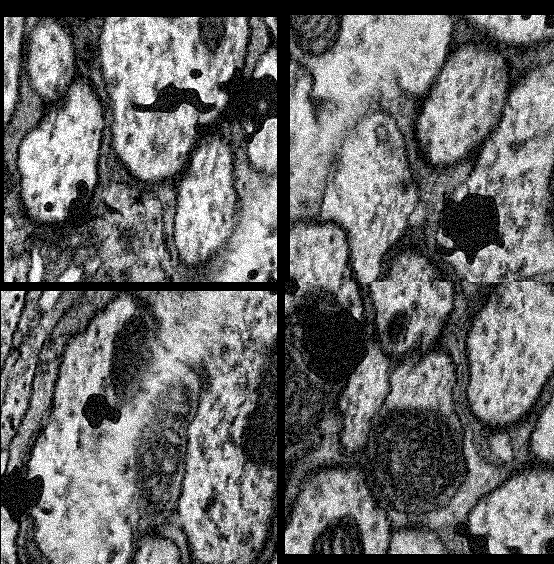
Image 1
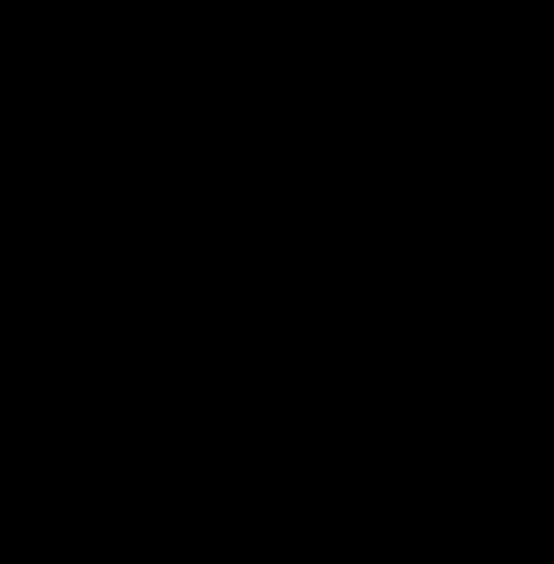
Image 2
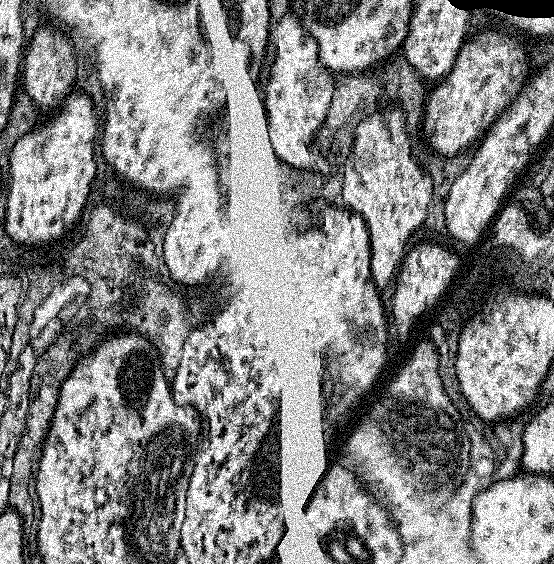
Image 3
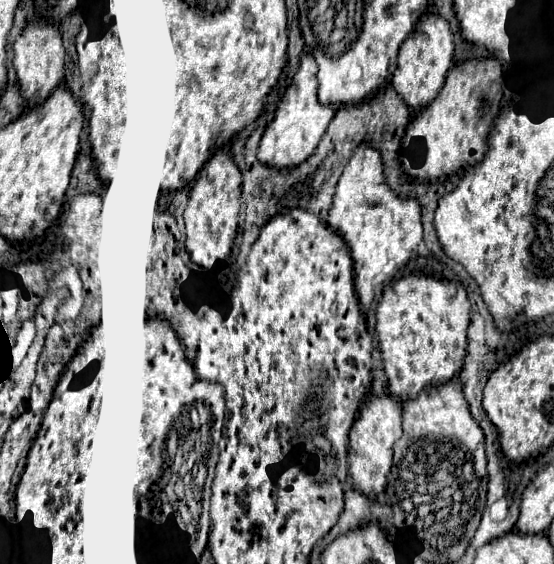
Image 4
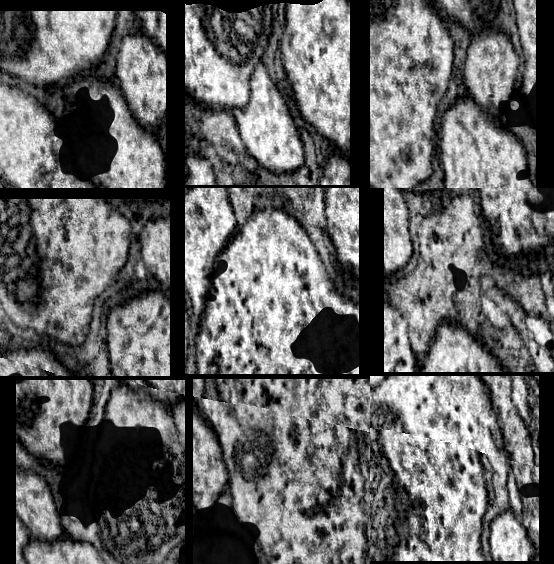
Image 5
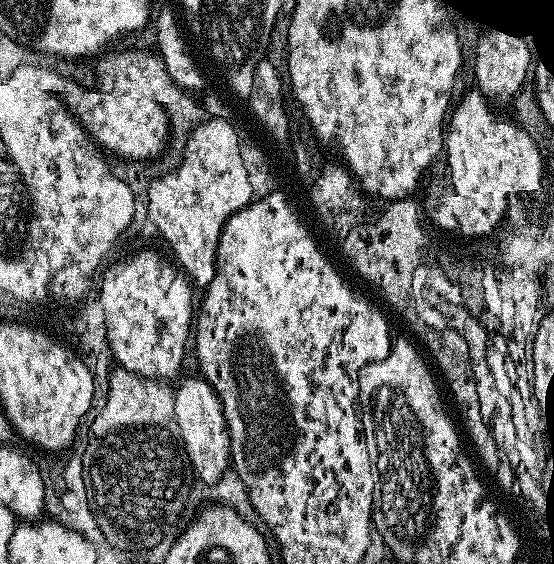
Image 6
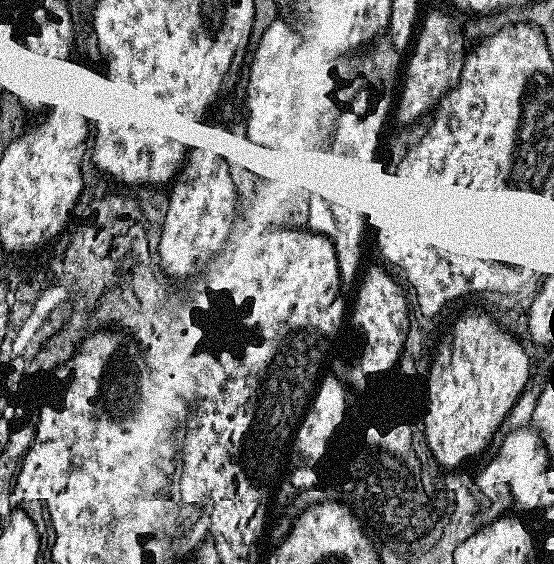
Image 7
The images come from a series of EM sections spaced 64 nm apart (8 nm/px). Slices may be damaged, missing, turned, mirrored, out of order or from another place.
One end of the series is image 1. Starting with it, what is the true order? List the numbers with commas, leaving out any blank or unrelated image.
1, 7, 3, 6, 4, 5

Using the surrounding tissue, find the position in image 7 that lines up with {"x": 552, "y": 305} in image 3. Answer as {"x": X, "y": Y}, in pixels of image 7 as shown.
{"x": 522, "y": 349}

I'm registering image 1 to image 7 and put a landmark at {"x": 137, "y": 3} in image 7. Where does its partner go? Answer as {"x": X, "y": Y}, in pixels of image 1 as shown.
{"x": 139, "y": 29}

